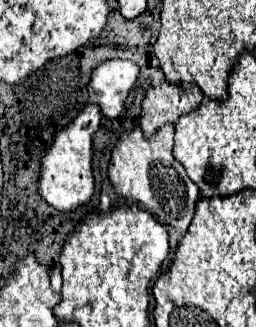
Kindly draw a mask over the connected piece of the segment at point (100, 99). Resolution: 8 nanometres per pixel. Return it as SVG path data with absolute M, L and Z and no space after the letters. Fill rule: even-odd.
M106 60L94 68L88 82L90 102L100 106L102 116L118 118L128 92L138 78L138 66L130 60Z

